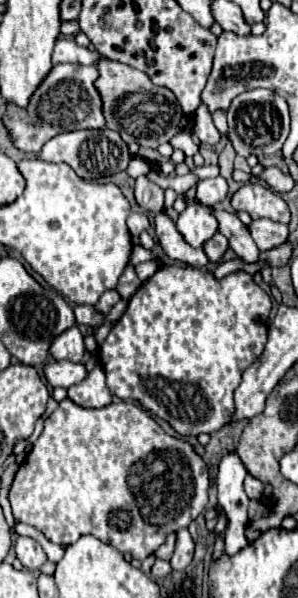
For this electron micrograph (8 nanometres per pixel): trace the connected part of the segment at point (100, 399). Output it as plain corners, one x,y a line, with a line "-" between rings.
94,366
94,370
90,370
80,384
68,388
68,398
82,408
108,406
112,402
112,394
106,386
104,370
100,366

